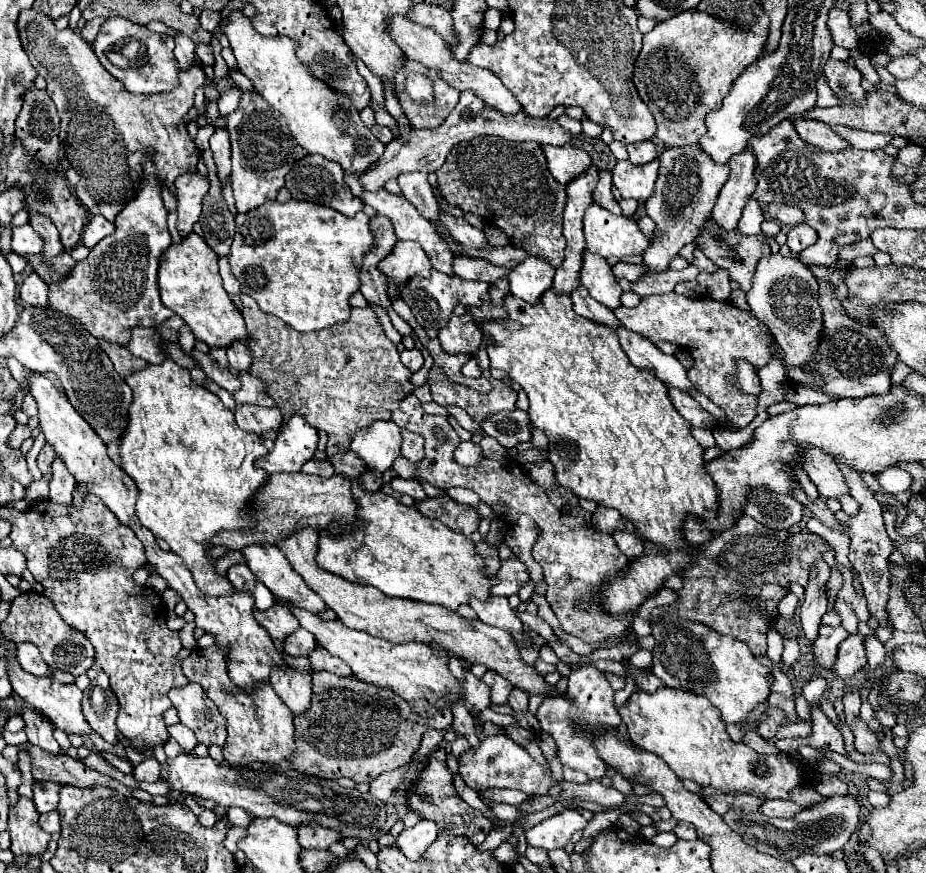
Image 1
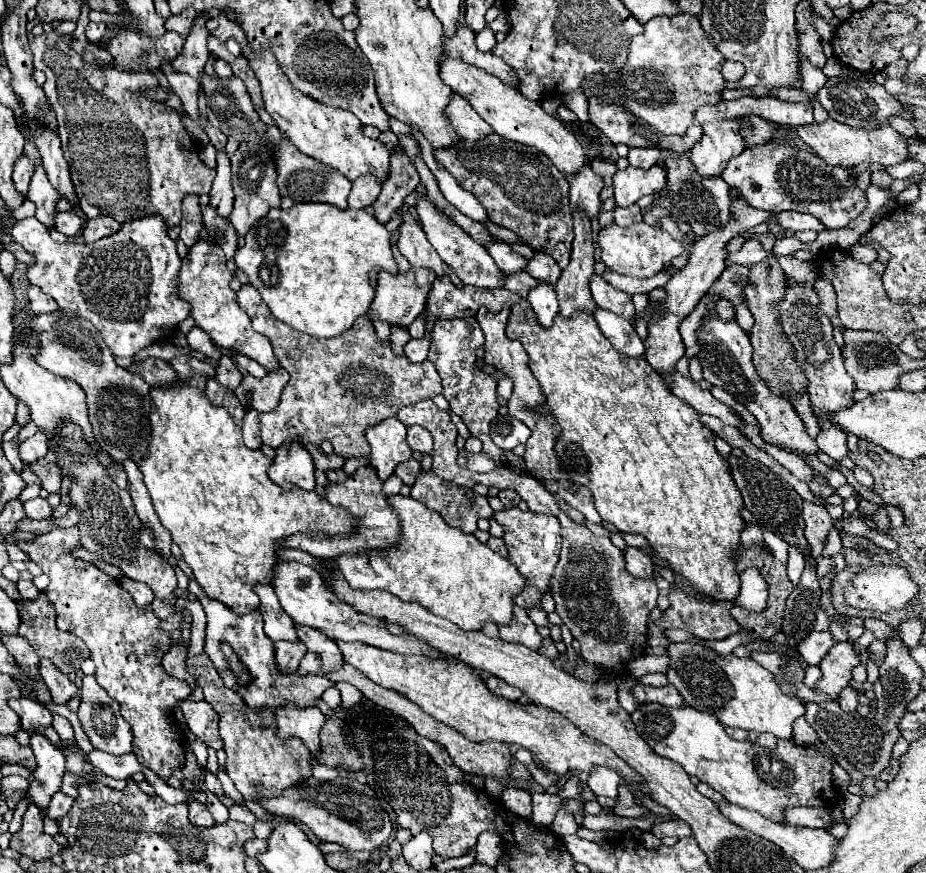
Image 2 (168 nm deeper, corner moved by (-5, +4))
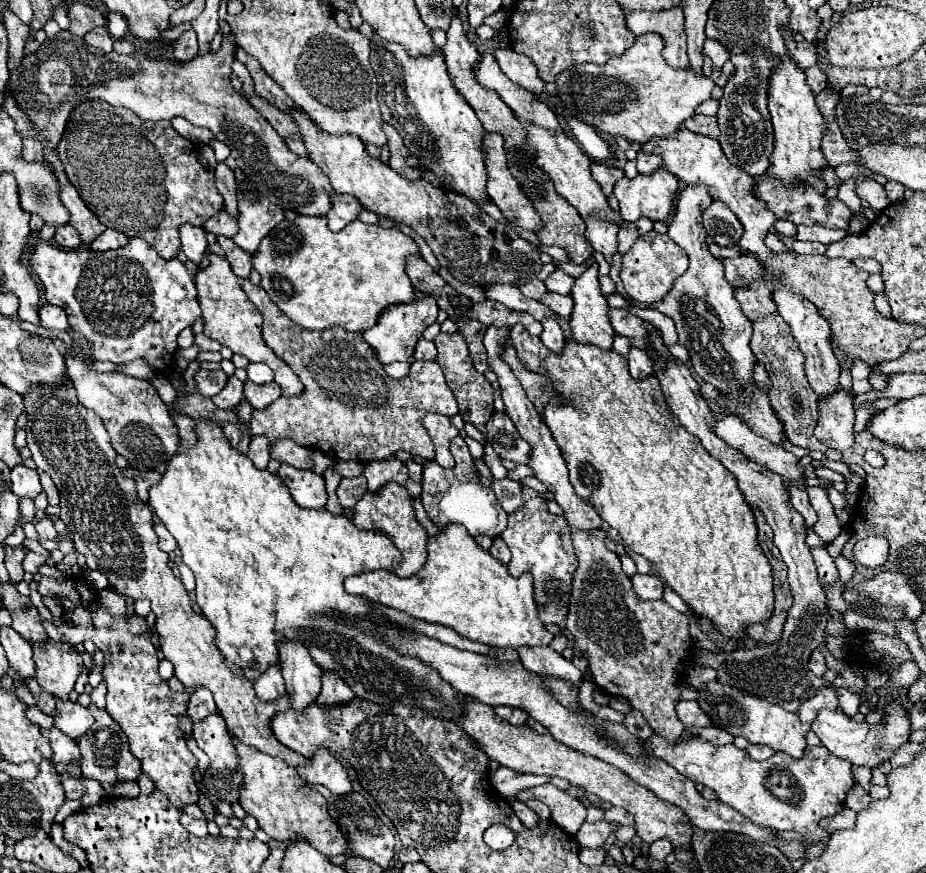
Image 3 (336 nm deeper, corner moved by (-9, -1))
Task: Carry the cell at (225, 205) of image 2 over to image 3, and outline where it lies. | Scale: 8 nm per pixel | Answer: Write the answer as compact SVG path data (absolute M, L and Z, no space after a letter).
M220 208L216 216L206 220L204 230L210 230L214 234L222 234L222 236L232 238L238 232L238 220L236 220L236 216L230 216L230 212L226 208Z

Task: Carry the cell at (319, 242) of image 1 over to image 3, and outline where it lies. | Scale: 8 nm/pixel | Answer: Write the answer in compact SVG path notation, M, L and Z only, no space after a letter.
M298 214L292 222L282 220L268 236L262 238L258 252L252 254L252 266L262 276L260 286L268 292L270 300L296 326L302 326L310 332L326 330L330 326L342 326L350 332L364 332L376 324L382 308L414 298L404 260L408 254L418 254L418 246L398 228L386 230L378 224L364 224L354 220L344 230L332 232L326 224L326 216Z

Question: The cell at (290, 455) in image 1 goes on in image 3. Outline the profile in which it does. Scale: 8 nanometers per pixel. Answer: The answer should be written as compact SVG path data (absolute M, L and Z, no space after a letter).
M282 464L278 468L278 476L302 508L322 508L326 504L328 496L324 488L324 478L320 474Z

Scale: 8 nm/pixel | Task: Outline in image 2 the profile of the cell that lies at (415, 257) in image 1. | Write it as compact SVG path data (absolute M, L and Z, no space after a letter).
M410 269L408 273L400 273L392 277L390 273L378 273L378 285L376 285L376 297L370 305L370 319L380 319L386 321L388 325L404 327L408 329L410 323L420 317L420 313L426 307L426 299L430 293L430 283L436 279L434 271L428 269Z

